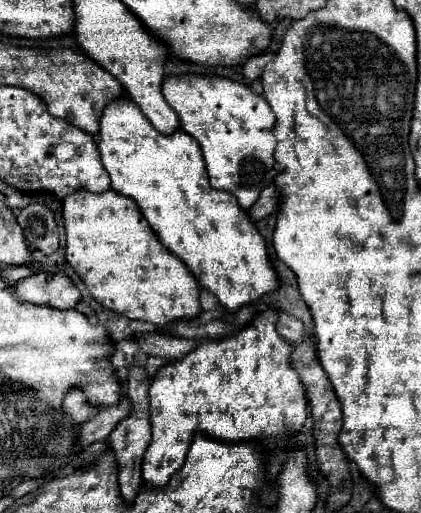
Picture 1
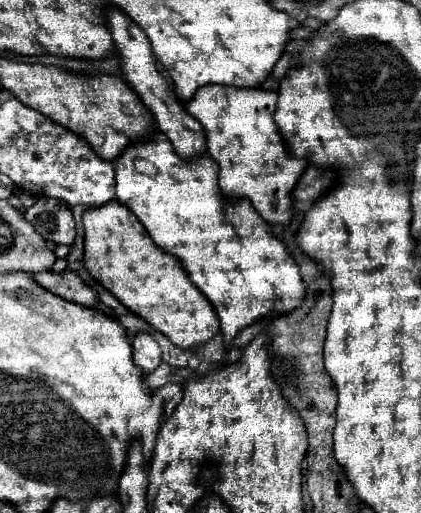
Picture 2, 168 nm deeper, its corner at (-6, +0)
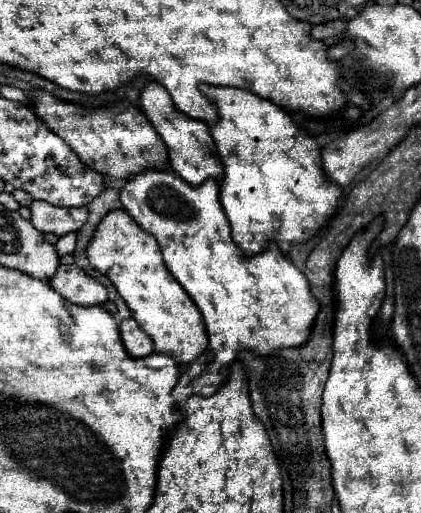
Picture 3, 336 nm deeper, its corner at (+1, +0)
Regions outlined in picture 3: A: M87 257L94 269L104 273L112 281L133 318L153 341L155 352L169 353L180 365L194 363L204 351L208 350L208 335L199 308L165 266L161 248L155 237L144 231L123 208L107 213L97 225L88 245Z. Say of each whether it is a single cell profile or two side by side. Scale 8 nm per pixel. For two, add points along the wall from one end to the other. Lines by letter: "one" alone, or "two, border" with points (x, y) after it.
A: one

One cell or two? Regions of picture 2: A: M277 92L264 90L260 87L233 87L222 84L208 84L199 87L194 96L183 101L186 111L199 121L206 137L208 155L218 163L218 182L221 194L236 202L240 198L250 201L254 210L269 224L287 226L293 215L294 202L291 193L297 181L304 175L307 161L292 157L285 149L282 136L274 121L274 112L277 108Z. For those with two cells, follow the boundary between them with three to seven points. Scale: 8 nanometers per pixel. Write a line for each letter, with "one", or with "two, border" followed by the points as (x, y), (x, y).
A: one

